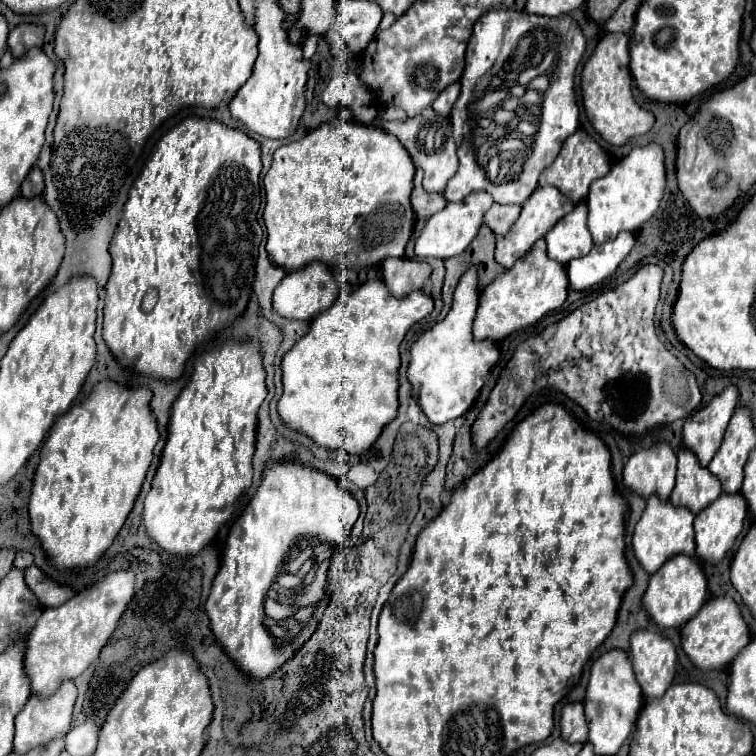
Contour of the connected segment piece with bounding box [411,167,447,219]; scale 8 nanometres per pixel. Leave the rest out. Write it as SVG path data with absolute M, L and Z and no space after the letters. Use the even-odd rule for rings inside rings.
M417 167L417 173L415 173L415 189L411 193L411 205L413 205L415 213L417 213L417 217L429 219L437 211L441 211L447 205L447 201L445 201L443 193L427 193L421 187L421 179L423 179L423 169Z

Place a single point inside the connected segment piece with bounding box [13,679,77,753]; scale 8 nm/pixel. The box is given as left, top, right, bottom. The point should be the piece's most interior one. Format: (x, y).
(41, 720)

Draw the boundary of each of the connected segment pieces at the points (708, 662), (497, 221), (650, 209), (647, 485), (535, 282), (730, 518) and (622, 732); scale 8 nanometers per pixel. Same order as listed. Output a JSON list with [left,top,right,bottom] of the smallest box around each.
[[681,597,749,671],[485,205,521,235],[585,143,665,245],[623,441,677,499],[473,239,569,341],[695,493,747,563],[585,649,643,755]]

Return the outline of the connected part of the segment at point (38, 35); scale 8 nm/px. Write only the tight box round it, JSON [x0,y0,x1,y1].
[9,23,45,59]

